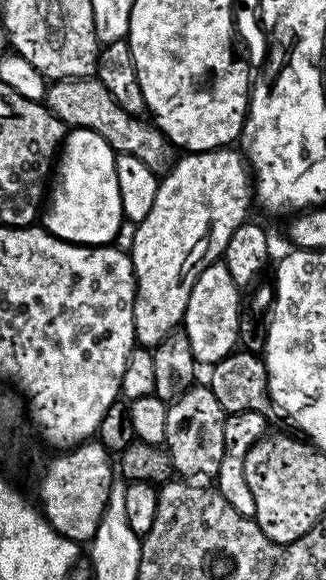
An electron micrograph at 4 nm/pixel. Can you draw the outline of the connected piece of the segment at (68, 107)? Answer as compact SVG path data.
M97 77L51 81L45 89L44 104L67 127L95 130L97 134L104 136L104 140L108 140L110 147L119 155L139 157L148 164L155 164L162 158L166 141L161 131L155 125L148 126L138 121L140 119L135 115L118 106L117 100Z

